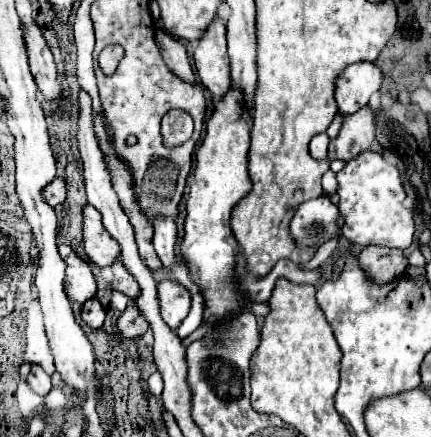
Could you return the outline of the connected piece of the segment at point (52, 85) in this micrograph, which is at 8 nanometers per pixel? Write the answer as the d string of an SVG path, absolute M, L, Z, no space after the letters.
M30 24L30 28L24 28L26 40L28 40L28 60L32 76L42 92L42 96L48 102L56 102L62 96L62 82L58 80L58 70L54 64L54 56L38 28L38 24Z

